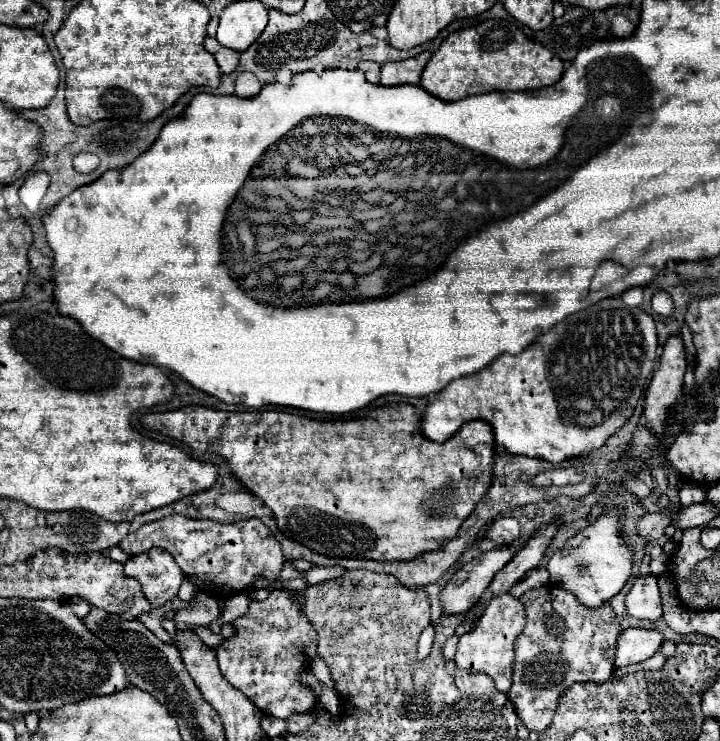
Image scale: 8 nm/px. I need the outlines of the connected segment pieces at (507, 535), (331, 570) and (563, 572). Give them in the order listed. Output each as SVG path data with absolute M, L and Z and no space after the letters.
M498 519L488 531L488 539L498 541L500 545L512 545L520 535L520 527L516 519Z
M340 566L314 567L306 572L303 572L303 578L308 581L309 584L315 585L330 579L338 579L338 577L342 577L344 571L344 568Z
M618 513L602 515L594 525L576 533L564 549L552 555L546 569L552 583L572 591L586 607L600 607L600 603L610 601L624 587L632 569L632 553L620 539Z

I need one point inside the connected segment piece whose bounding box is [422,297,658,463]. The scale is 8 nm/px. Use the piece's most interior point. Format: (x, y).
(563, 396)

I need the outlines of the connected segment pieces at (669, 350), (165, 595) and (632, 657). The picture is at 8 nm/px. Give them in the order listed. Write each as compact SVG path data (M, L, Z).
M670 335L664 343L664 351L660 357L660 367L656 369L648 391L644 415L646 423L652 431L662 437L664 421L668 419L670 409L682 397L682 383L686 371L686 347L680 335Z
M150 549L140 555L132 555L124 565L124 573L140 581L152 607L160 607L172 599L184 581L184 573L164 549Z
M624 629L616 641L614 667L626 667L632 663L646 661L662 645L662 633L650 629Z

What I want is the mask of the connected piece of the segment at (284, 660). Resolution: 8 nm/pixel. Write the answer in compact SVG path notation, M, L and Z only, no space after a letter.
M274 589L264 601L252 599L248 611L232 625L234 637L214 649L222 675L270 717L286 719L292 713L312 709L316 693L302 685L300 673L312 665L317 654L317 633L302 615L300 603L294 603L288 591Z

